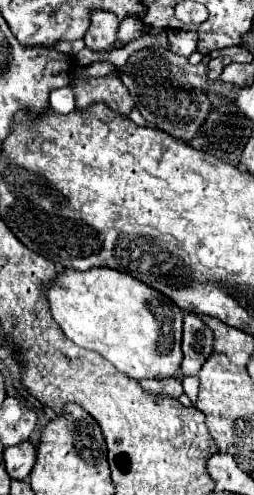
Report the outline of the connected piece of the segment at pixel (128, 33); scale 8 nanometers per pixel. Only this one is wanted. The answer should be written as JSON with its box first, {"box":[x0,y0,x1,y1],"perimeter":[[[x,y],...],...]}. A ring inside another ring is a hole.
{"box":[117,17,143,43],"perimeter":[[[125,17],[125,19],[119,23],[119,33],[117,33],[117,37],[119,37],[121,41],[129,43],[129,41],[137,39],[137,37],[141,35],[141,31],[143,31],[143,23],[137,21],[137,17],[129,17],[129,19]]]}

